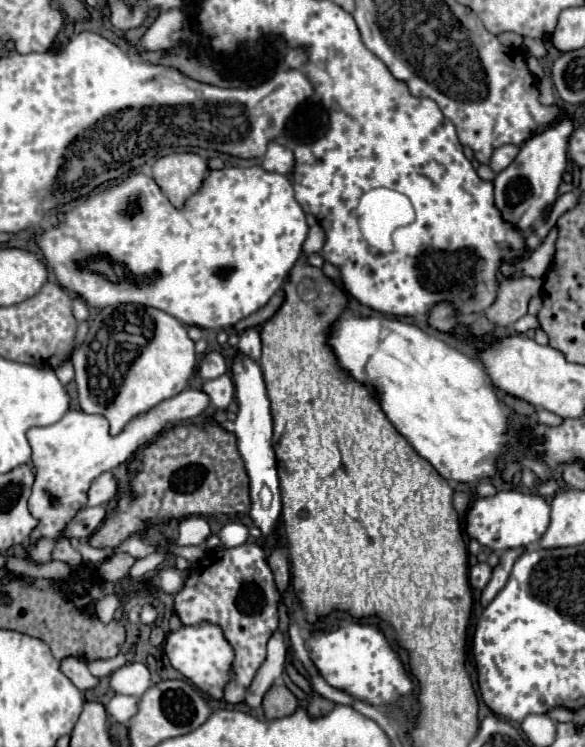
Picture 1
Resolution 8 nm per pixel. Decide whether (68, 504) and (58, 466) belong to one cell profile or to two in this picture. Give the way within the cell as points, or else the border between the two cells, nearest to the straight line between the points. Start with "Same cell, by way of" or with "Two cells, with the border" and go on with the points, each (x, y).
Same cell, by way of (73, 474)

